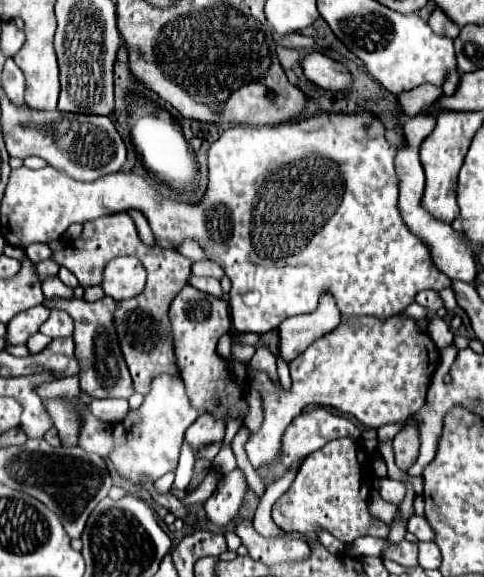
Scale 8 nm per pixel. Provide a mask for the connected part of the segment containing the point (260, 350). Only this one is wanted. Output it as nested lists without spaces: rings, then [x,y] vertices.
[[[257,347],[257,353],[249,361],[253,369],[267,371],[273,381],[277,381],[277,369],[275,369],[275,355],[269,351],[269,347]]]

